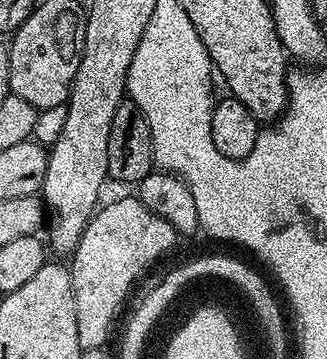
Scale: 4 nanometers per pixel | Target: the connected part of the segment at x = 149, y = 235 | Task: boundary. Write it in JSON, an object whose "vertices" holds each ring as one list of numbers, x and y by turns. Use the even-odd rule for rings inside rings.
{"vertices":[[136,197,117,199,104,207,105,204,90,219,83,229,83,237,79,237,79,245,71,252,75,311,81,311,83,327,91,311,91,299,124,297,128,300,133,282,179,242,177,231,163,217,155,217]]}

